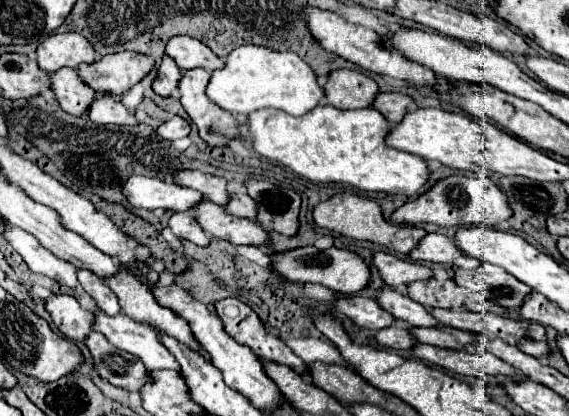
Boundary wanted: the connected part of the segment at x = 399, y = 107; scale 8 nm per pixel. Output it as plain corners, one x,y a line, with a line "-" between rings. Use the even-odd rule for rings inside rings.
380,93
380,95
376,95
376,101
372,103
372,107
376,111
380,111
390,125
396,125
406,115
410,103
412,103
412,97
408,97
408,95
402,95
402,93

